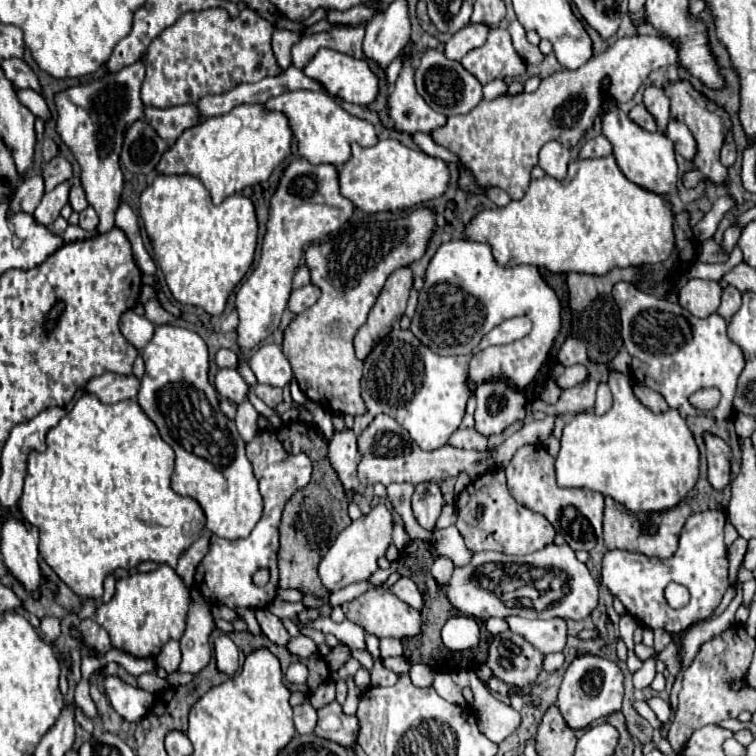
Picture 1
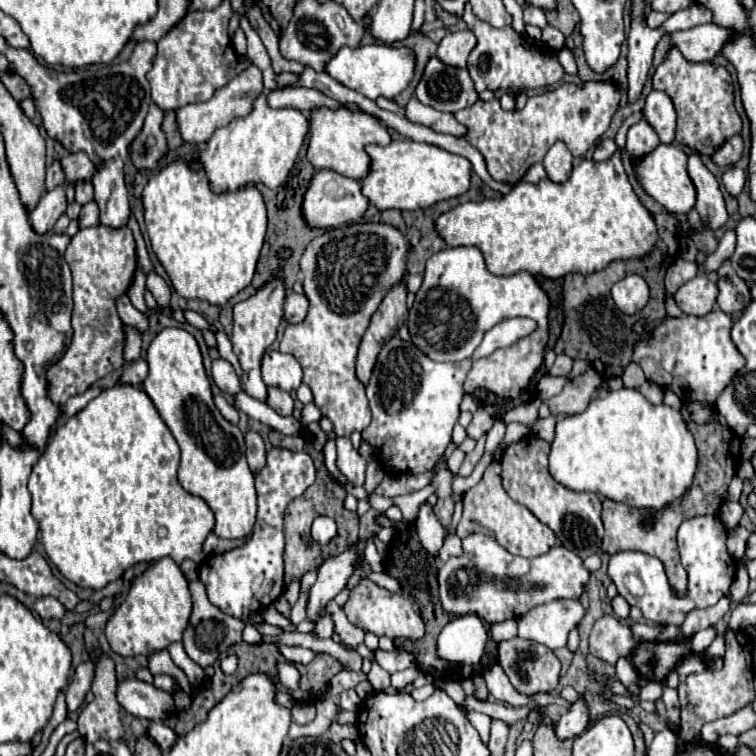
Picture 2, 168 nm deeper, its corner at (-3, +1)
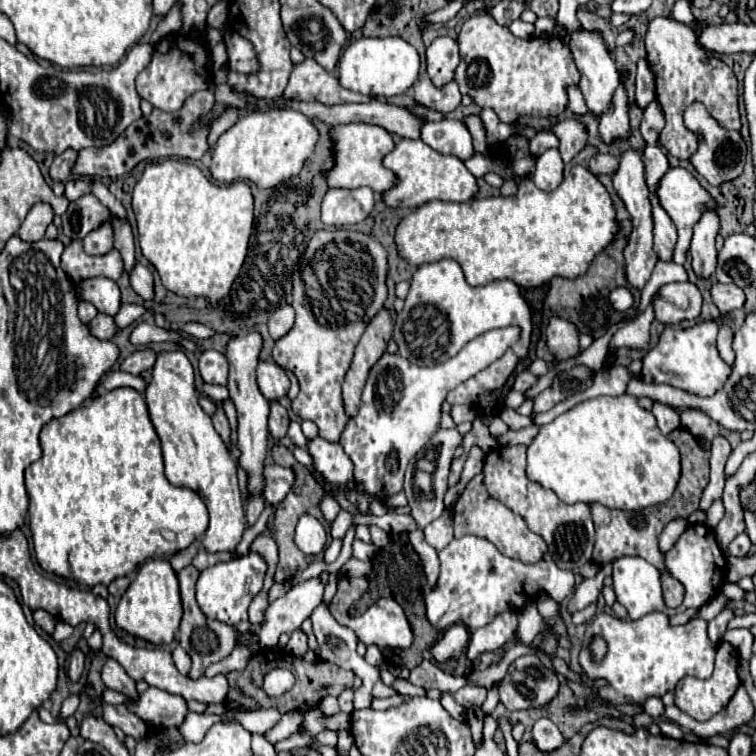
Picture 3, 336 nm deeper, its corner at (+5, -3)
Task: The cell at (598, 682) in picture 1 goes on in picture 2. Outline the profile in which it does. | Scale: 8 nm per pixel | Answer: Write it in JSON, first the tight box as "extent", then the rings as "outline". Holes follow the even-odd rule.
{"extent":[555,694,589,738],"outline":[[[581,694],[555,724],[555,732],[559,738],[575,738],[589,726],[589,702],[585,694]]]}

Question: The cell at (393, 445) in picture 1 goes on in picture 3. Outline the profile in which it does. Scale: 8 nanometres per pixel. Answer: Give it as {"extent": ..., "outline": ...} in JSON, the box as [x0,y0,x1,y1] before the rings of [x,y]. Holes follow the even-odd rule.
{"extent":[307,436,353,486],"outline":[[[317,436],[309,440],[307,452],[327,482],[347,486],[353,480],[353,462],[349,462],[349,456],[339,442],[329,442]]]}

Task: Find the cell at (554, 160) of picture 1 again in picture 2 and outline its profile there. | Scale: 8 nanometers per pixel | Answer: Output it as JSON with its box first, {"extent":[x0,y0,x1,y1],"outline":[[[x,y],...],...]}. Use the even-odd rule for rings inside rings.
{"extent":[543,142,573,182],"outline":[[[555,142],[545,160],[543,160],[543,166],[547,170],[547,176],[553,180],[553,182],[565,182],[571,174],[571,166],[573,166],[573,156],[569,152],[569,148],[563,144],[563,142]]]}

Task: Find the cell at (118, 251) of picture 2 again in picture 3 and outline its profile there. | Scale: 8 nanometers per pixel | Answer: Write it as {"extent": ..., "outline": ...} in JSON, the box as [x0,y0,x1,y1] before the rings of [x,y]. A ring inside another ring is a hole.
{"extent":[61,240,123,282],"outline":[[[73,240],[65,248],[61,256],[61,266],[73,282],[79,282],[83,278],[93,278],[93,276],[105,276],[117,280],[123,272],[123,260],[117,250],[111,250],[105,256],[89,256],[85,254],[81,240]]]}

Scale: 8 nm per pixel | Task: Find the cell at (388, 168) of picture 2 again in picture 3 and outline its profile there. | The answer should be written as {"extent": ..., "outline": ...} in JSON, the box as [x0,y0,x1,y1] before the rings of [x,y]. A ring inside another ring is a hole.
{"extent":[383,140,479,208],"outline":[[[401,140],[395,150],[383,158],[383,166],[393,170],[399,178],[399,184],[383,194],[391,208],[417,208],[431,200],[461,204],[469,202],[479,192],[477,178],[473,178],[463,160],[457,156],[443,156],[421,140]]]}

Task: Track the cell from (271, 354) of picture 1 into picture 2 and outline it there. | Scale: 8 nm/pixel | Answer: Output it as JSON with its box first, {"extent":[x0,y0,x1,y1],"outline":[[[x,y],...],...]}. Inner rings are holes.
{"extent":[261,350,303,390],"outline":[[[267,350],[261,362],[263,382],[267,386],[277,386],[281,390],[297,390],[303,378],[299,362],[291,354],[283,354],[279,350]]]}

